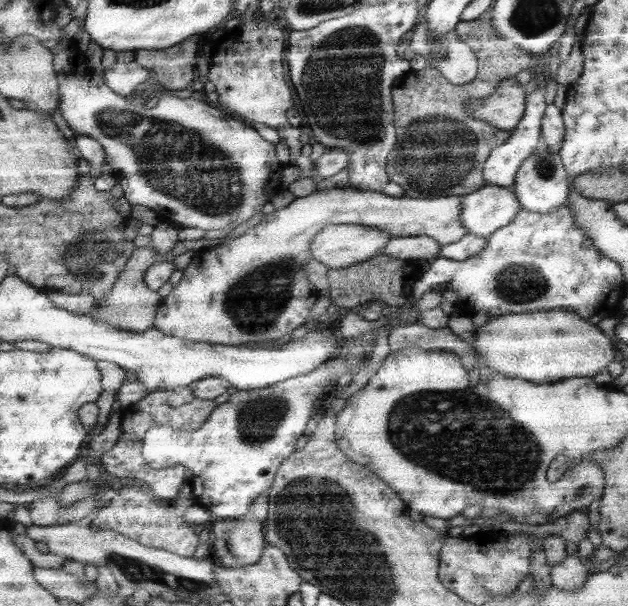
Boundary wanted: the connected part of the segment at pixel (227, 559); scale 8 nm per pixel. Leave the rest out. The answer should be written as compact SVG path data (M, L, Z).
M266 491L262 495L262 499L256 501L256 505L252 507L252 511L242 517L242 519L214 519L214 529L212 529L212 551L214 551L214 559L216 565L222 565L224 569L238 569L238 567L248 567L248 565L256 565L264 551L270 547L268 539L266 539L266 525L270 519L270 493Z

